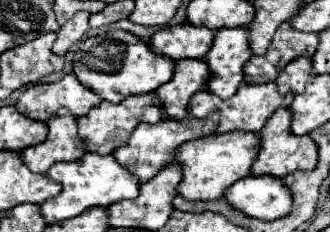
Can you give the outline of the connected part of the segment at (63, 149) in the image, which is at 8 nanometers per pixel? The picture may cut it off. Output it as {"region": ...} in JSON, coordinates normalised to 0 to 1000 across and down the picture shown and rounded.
{"region":[[[179,470],[167,513],[142,522],[148,582],[130,616],[82,634],[64,677],[106,746],[142,746],[161,703],[227,694],[264,659],[264,616],[239,599],[233,504],[203,470]]]}

